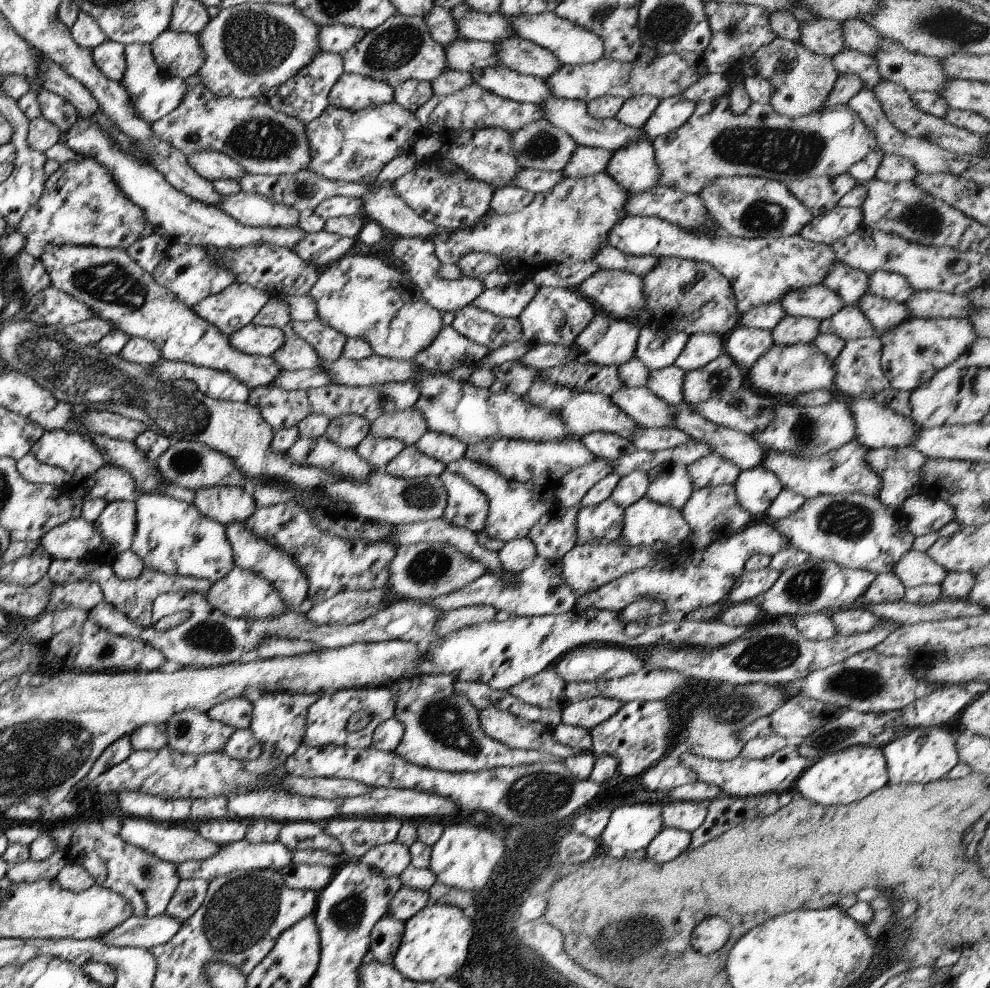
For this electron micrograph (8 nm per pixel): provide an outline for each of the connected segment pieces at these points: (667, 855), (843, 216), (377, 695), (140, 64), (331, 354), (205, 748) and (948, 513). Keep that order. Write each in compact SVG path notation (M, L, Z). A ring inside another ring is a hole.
M663 827L646 846L646 856L655 862L667 862L685 852L689 846L689 832Z
M835 206L820 217L812 218L798 235L811 242L831 245L859 229L862 220L861 208Z
M356 688L355 690L338 690L322 693L306 710L305 734L301 744L307 748L322 746L343 746L343 748L369 748L371 734L379 724L393 716L394 702L391 700L391 688ZM369 712L369 724L358 731L348 731L347 720L351 714Z
M129 43L124 45L123 58L125 70L123 70L120 83L127 91L127 96L131 100L131 108L135 112L135 116L139 116L139 120L145 120L147 124L151 124L171 112L181 102L188 84L184 79L162 73L153 60L148 44Z
M319 319L291 321L291 326L295 336L310 344L320 361L331 362L341 355L346 338Z
M183 710L171 715L163 727L167 747L181 754L195 756L221 752L234 729L195 710Z
M918 490L898 507L910 533L920 537L933 533L954 520L954 510L941 499L931 499Z

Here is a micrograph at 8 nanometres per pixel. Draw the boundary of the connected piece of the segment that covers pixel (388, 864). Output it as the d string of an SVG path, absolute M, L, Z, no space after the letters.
M396 840L377 845L359 859L365 866L371 866L387 876L398 877L410 865L409 850Z

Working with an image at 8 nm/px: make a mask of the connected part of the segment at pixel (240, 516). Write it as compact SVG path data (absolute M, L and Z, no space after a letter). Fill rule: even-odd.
M214 486L195 491L193 506L208 519L220 525L244 523L255 510L249 489L236 486Z

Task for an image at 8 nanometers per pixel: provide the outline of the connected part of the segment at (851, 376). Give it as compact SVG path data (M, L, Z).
M877 334L870 337L861 337L844 342L841 352L832 361L835 369L834 388L845 396L861 400L874 399L882 404L886 403L895 414L908 417L911 414L909 394L905 390L890 388L889 380L883 376L880 367L881 341Z

